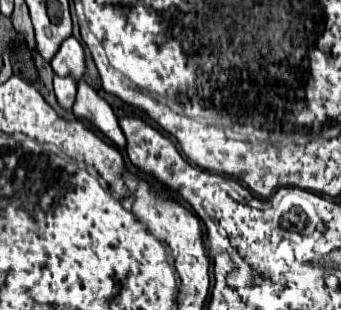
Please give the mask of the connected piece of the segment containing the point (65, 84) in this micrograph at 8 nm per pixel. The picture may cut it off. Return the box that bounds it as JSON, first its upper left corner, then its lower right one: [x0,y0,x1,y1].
[54,76,76,110]

